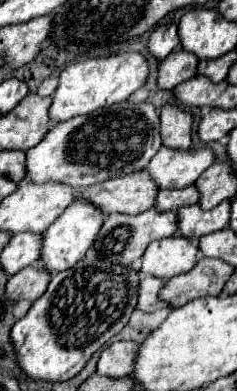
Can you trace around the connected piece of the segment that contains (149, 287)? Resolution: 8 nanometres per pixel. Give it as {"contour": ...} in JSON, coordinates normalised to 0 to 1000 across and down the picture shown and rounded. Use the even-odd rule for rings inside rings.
{"contour":[[[650,706],[599,711],[591,737],[582,737],[582,783],[574,788],[599,798],[650,798],[650,793],[700,783],[692,772],[667,767],[667,747],[684,731],[692,731],[692,716],[675,716],[675,711],[650,711]]]}

